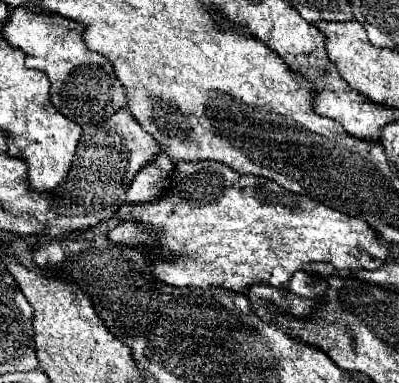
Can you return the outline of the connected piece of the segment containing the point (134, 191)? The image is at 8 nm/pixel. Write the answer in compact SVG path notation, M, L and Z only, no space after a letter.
M159 148L159 154L155 156L153 164L147 164L137 172L127 192L125 202L128 204L143 204L147 200L155 202L157 196L169 190L169 172L175 170L175 164L177 162L171 160L163 148Z

